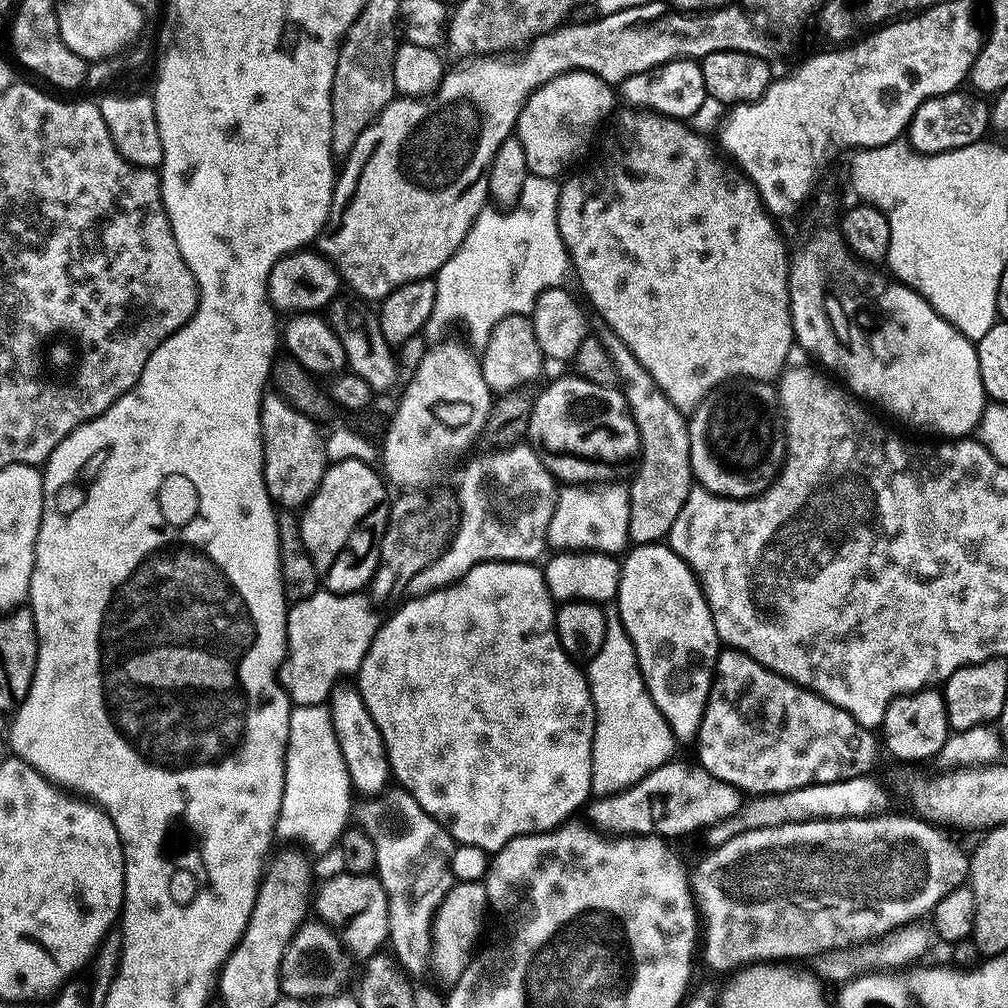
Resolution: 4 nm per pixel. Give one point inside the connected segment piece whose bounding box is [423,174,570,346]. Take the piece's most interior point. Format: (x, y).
(510, 257)

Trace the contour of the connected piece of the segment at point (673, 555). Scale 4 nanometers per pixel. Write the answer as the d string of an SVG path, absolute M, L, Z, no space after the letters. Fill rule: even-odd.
M664 542L629 547L620 566L620 591L614 604L620 609L620 621L626 634L630 634L646 690L650 690L654 706L658 706L658 710L662 710L668 719L670 730L676 735L677 741L695 741L708 705L716 659L720 657L722 645L718 630L714 630L714 618L708 599L705 598L692 567Z

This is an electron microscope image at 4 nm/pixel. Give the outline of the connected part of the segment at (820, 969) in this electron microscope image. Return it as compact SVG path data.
M911 922L902 924L872 940L863 940L861 944L851 944L845 948L834 948L829 952L819 952L814 957L814 975L817 980L827 982L833 980L836 986L843 986L859 976L867 976L870 972L884 972L885 970L900 970L905 966L915 965L932 948L934 932L927 923Z

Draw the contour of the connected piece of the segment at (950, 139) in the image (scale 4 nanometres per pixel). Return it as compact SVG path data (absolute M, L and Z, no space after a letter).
M957 90L922 102L906 129L906 140L912 151L921 152L923 156L935 156L937 152L949 152L981 143L985 139L984 131L990 128L990 108L980 101L983 99L979 95L971 95Z

